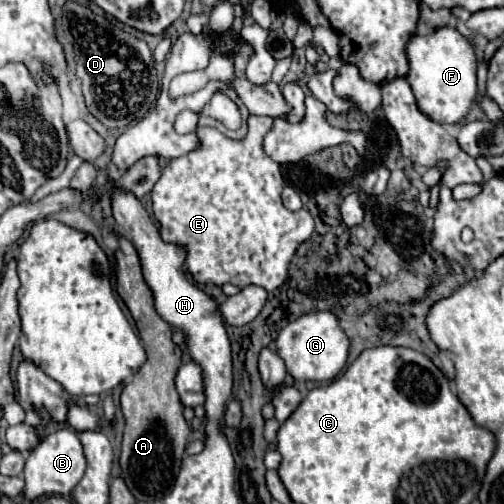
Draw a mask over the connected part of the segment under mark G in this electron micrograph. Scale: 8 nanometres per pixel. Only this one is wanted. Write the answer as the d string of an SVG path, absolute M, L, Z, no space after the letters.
M317 311L307 313L295 319L293 323L287 323L277 341L277 353L285 361L287 371L293 375L295 381L331 381L335 379L341 369L347 363L349 357L349 337L339 327L339 317L331 311Z

